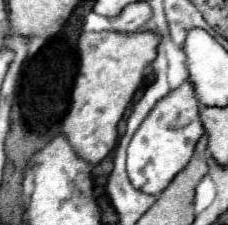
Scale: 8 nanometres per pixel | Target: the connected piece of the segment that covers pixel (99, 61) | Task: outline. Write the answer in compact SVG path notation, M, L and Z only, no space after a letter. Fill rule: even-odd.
M84 32L78 38L80 70L72 88L72 104L60 132L74 152L92 166L106 158L116 146L118 122L134 92L142 87L150 62L156 58L160 38L152 32Z

